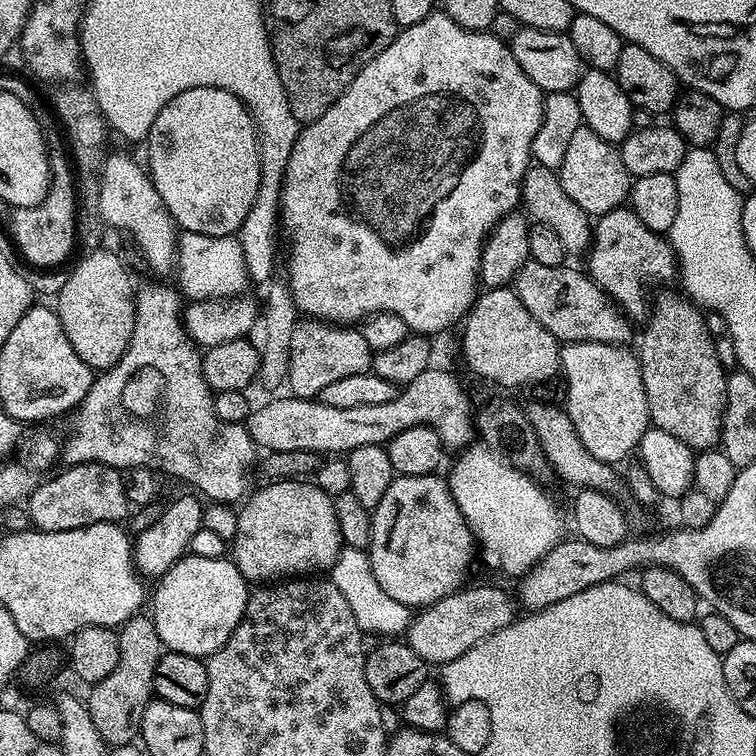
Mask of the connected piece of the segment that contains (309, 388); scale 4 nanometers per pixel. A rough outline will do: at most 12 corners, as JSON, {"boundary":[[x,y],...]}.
{"boundary":[[304,318],[286,388],[310,400],[362,374],[374,353],[352,326]]}

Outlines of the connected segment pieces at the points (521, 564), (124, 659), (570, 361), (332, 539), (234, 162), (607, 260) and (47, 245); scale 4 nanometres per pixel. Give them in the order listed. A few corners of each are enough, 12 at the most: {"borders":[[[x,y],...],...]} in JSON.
{"borders":[[[487,446],[448,489],[488,568],[523,577],[564,520],[529,473]],[[147,615],[119,625],[118,666],[87,689],[108,746],[139,737],[166,649]],[[564,344],[566,411],[619,465],[650,426],[637,353]],[[304,478],[251,493],[230,542],[262,586],[330,570],[333,497]],[[237,96],[162,106],[146,168],[183,231],[239,233],[260,185]],[[628,206],[595,221],[587,275],[632,322],[678,276],[671,243]],[[51,161],[46,198],[12,208],[17,250],[52,268],[76,244],[76,188]]]}

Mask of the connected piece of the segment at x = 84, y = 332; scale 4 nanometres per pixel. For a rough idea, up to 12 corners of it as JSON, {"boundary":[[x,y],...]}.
{"boundary":[[92,251],[54,312],[89,370],[128,349],[136,301],[110,252]]}

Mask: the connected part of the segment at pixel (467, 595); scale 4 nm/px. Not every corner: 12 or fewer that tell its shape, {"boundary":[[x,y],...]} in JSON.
{"boundary":[[492,584],[427,605],[406,642],[448,664],[517,619]]}

